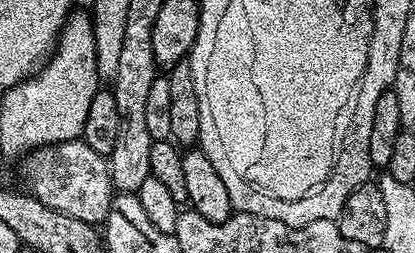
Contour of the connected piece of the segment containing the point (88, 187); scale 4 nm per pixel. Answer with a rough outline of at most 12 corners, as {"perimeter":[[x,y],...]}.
{"perimeter":[[83,139],[22,164],[42,204],[92,226],[113,195],[107,157]]}

